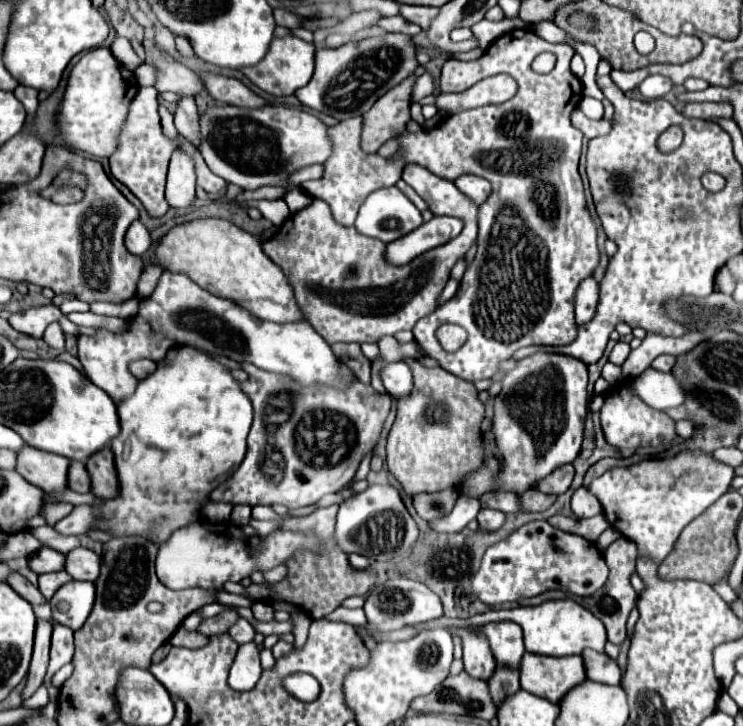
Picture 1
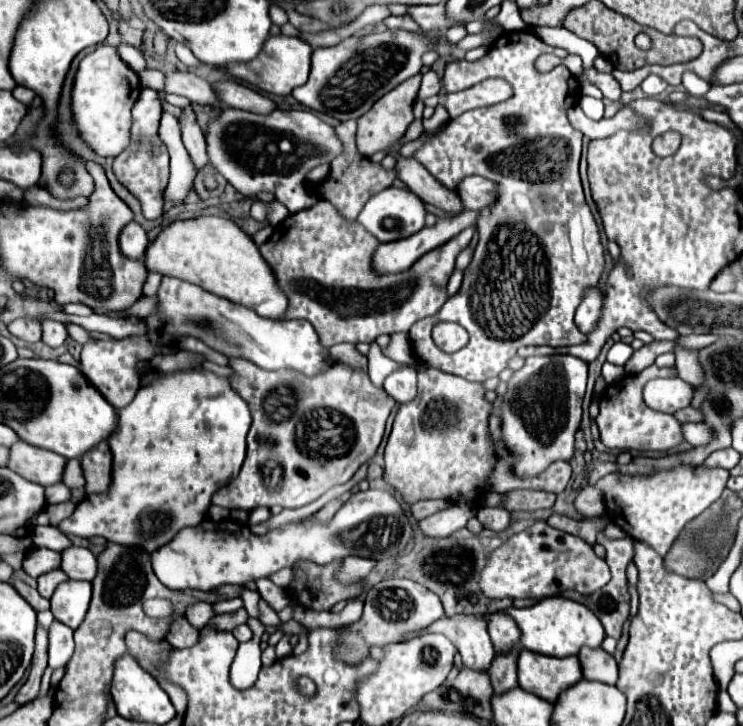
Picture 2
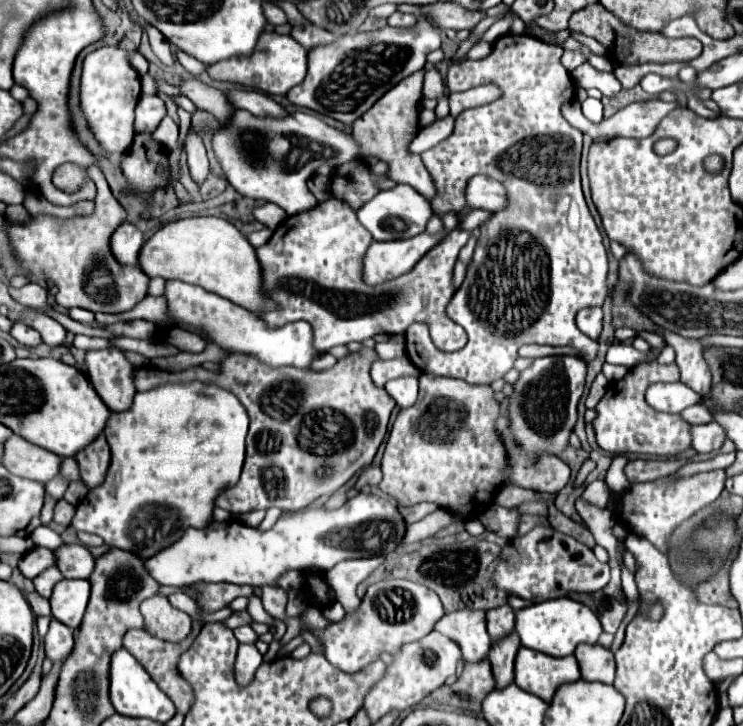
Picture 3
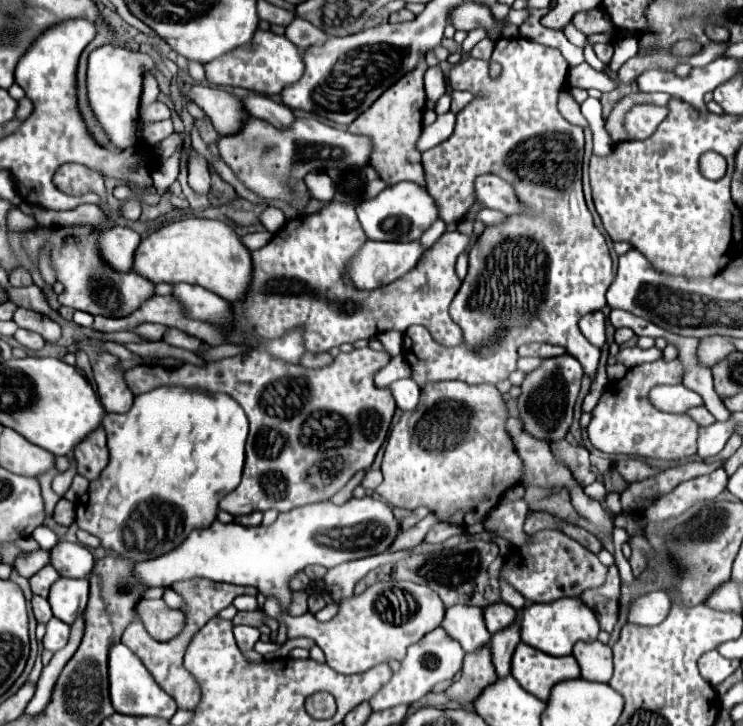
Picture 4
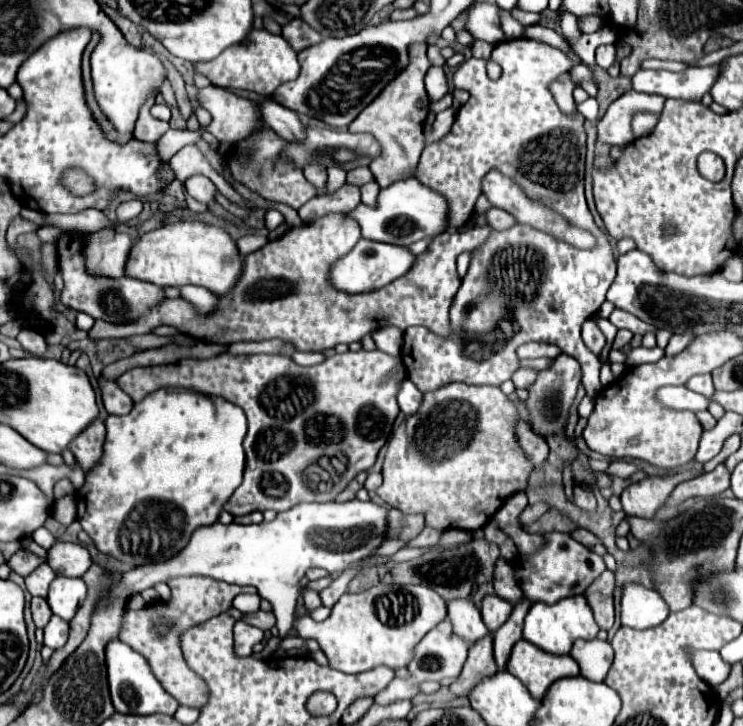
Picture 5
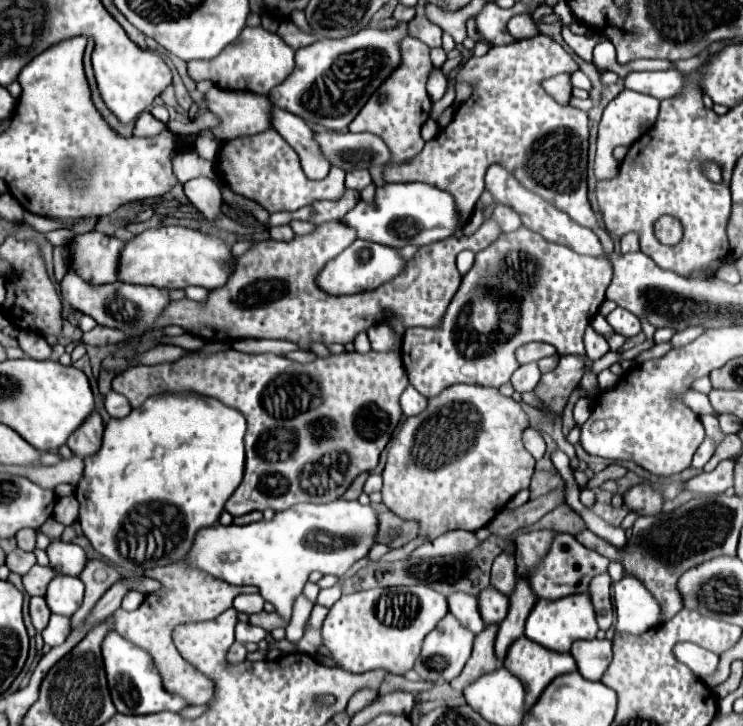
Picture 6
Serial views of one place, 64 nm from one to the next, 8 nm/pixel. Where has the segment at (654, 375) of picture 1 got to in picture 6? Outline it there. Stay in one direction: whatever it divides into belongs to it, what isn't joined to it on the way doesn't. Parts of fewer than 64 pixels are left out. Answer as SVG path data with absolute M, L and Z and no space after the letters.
M688 390L688 392L686 392L686 404L688 404L688 408L692 408L696 414L712 414L712 412L714 412L708 396L702 394L702 392L696 392L696 390Z

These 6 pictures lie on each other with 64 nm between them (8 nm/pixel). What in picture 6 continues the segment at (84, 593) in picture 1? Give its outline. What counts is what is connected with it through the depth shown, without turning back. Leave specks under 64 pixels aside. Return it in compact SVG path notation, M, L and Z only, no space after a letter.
M56 574L48 586L46 602L54 614L72 616L84 598L84 584L80 578L74 576L60 576Z

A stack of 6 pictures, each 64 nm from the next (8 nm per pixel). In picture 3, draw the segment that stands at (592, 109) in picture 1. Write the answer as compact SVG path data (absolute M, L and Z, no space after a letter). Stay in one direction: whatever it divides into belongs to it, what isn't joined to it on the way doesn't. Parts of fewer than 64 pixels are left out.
M588 98L588 100L584 100L582 102L582 112L592 122L600 122L600 120L603 120L603 104L599 99Z

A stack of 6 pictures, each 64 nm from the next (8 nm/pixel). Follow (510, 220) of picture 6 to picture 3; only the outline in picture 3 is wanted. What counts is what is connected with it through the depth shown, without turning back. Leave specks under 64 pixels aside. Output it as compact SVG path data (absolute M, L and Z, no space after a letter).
M470 210L466 216L460 218L460 222L456 224L456 230L474 230L476 226L480 226L482 222L486 222L490 218L490 212L486 210Z

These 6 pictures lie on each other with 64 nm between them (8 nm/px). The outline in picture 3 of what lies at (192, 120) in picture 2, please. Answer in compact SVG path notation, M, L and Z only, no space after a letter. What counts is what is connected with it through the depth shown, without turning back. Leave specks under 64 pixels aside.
M190 128L186 132L186 138L184 138L184 150L186 150L186 156L188 156L188 168L190 168L190 176L194 182L204 182L206 176L208 176L208 156L206 156L206 148L204 148L204 142L200 138L200 134Z

